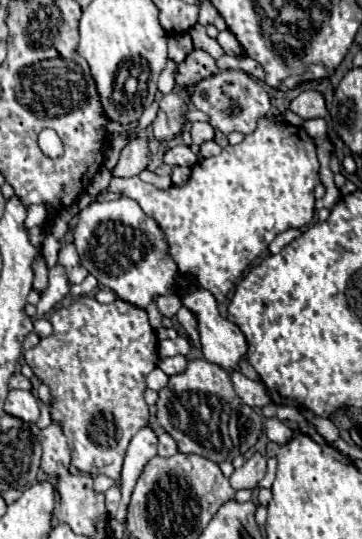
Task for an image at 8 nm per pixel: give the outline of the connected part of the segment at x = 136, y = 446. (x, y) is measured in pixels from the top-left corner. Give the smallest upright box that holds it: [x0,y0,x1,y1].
[115,427,157,523]

